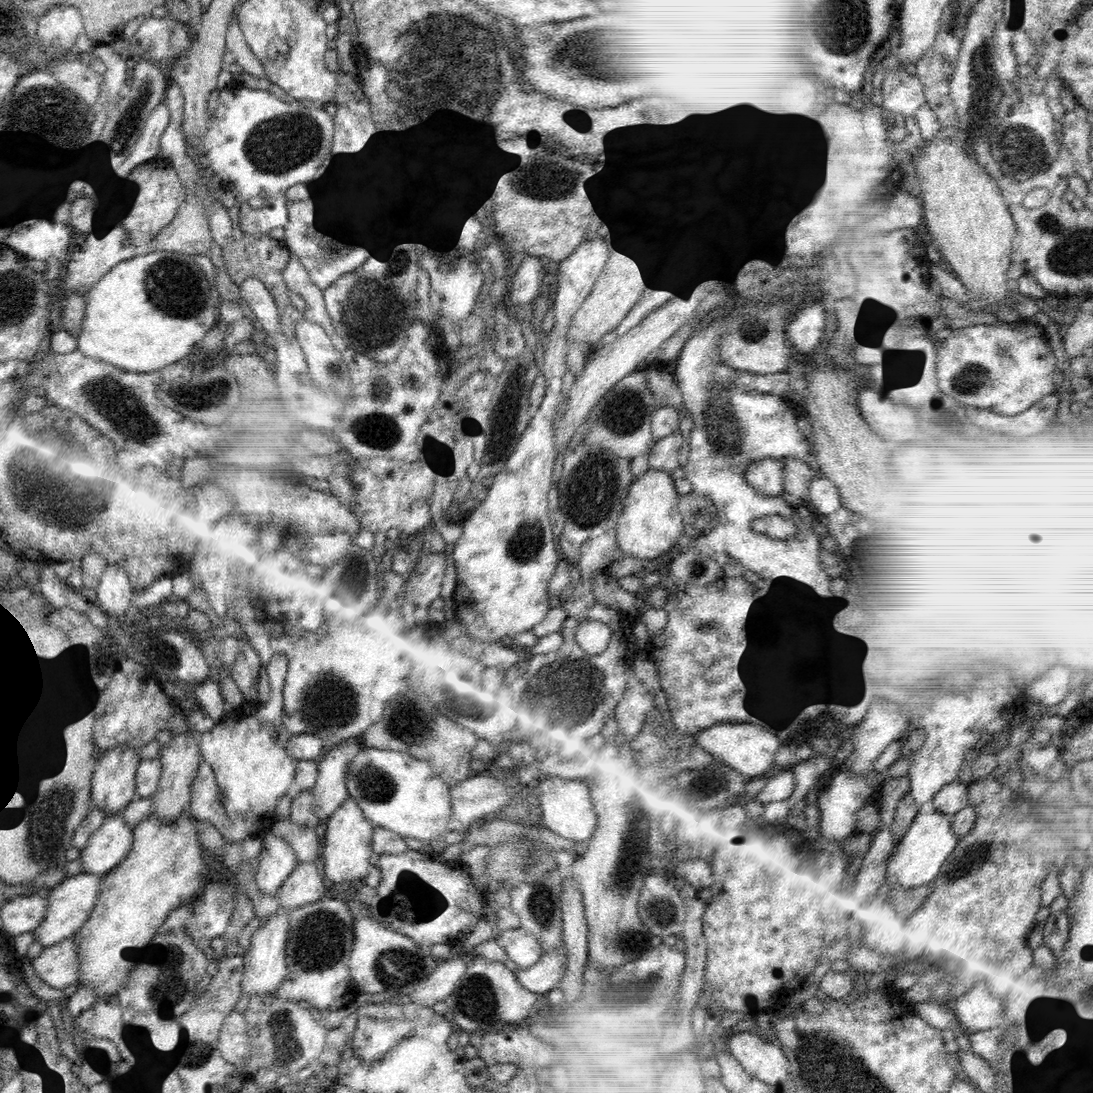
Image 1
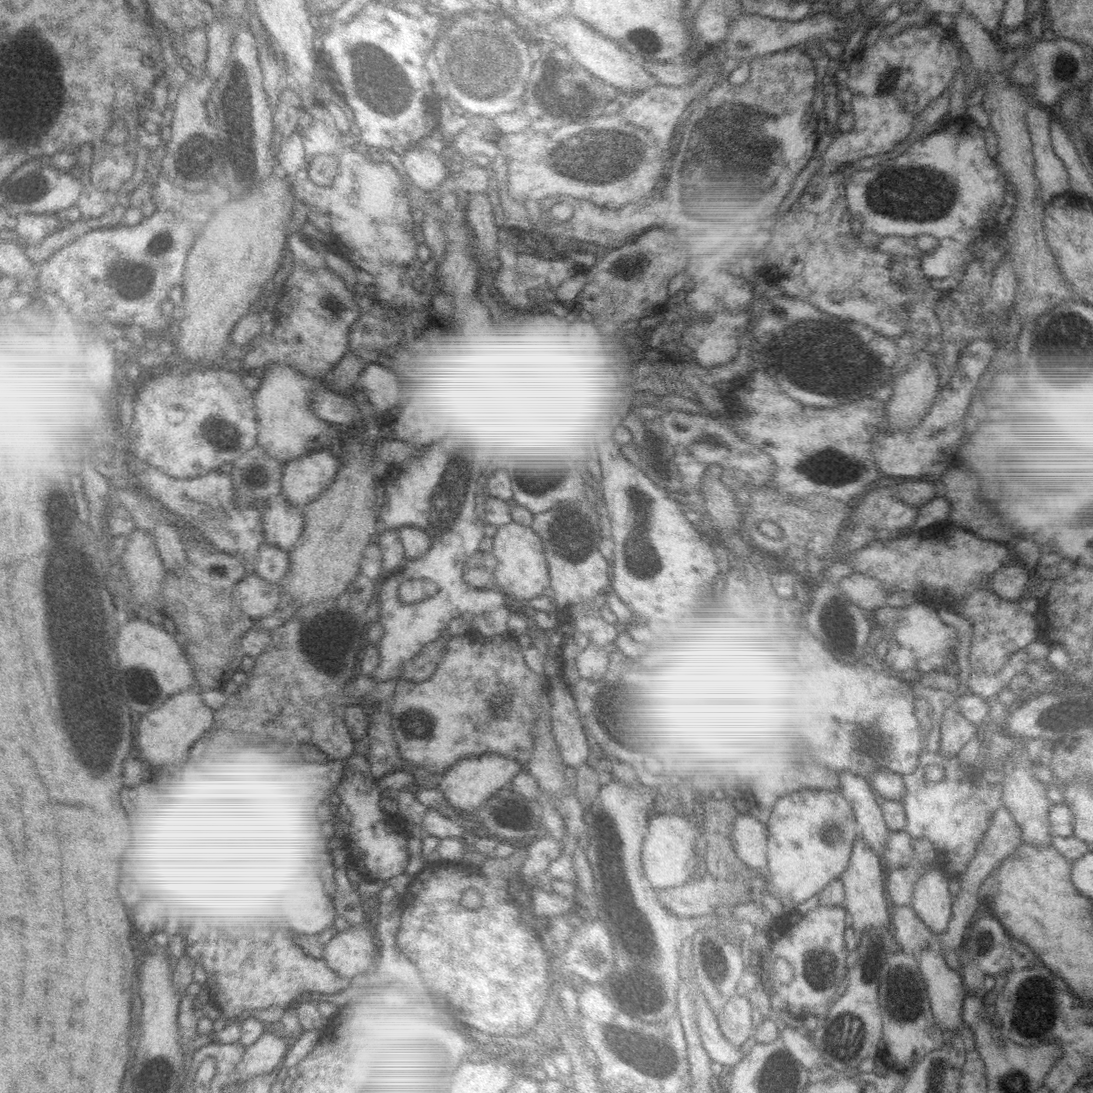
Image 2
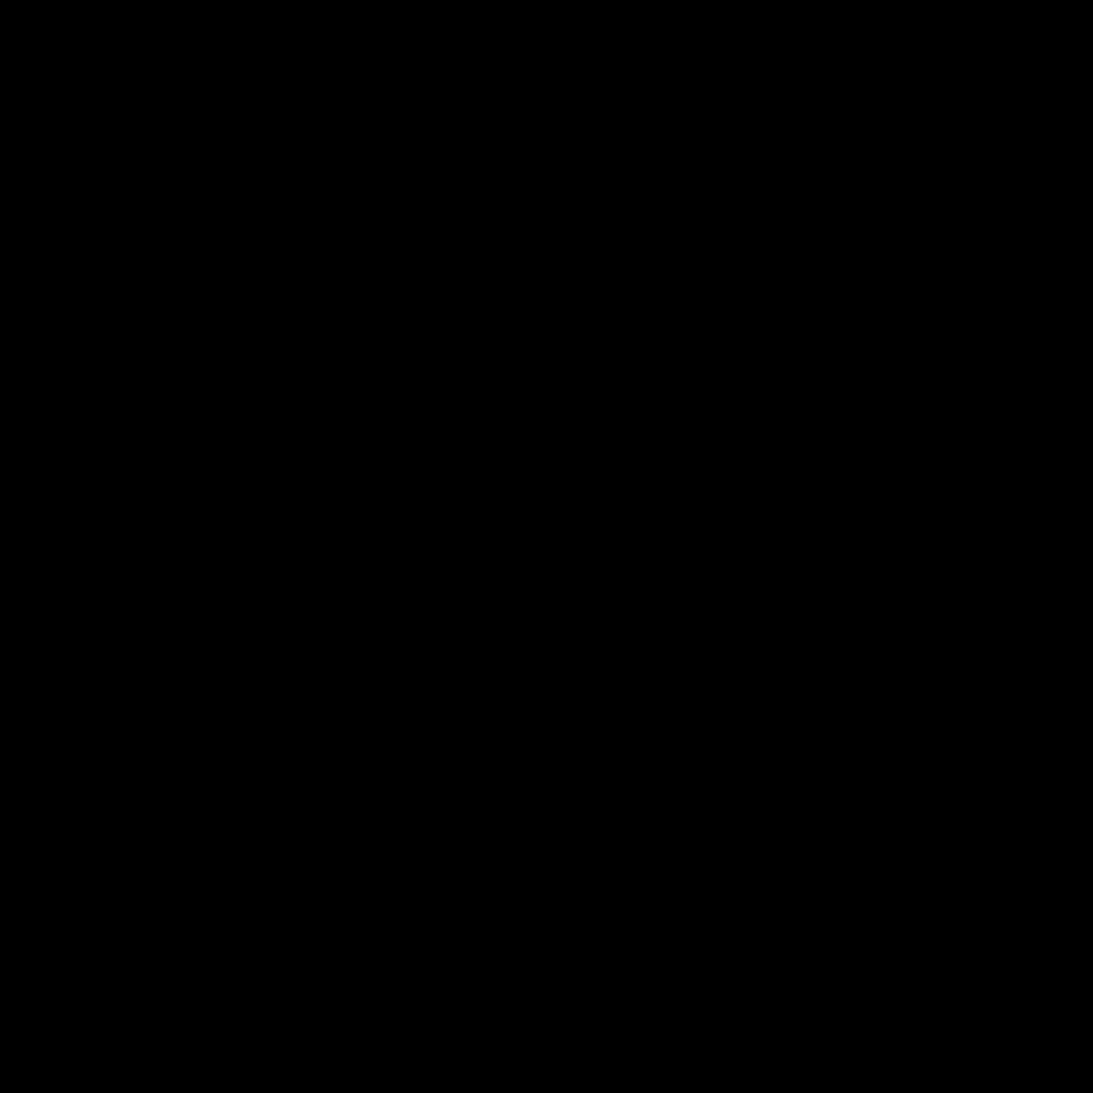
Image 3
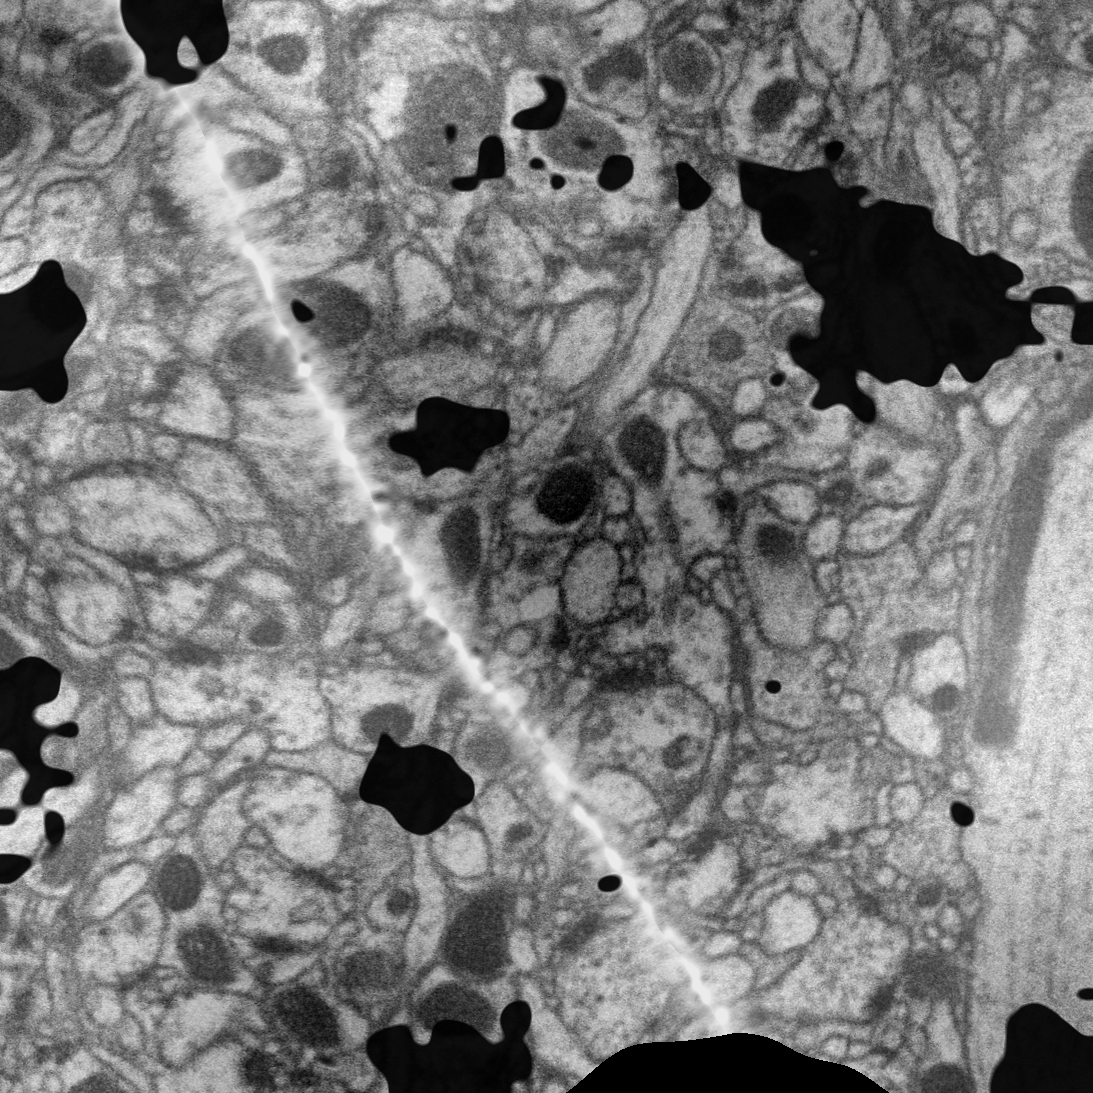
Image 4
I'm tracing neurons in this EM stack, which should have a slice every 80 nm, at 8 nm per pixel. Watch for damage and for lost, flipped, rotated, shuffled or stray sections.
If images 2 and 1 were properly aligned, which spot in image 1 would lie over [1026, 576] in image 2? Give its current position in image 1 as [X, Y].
[186, 495]

